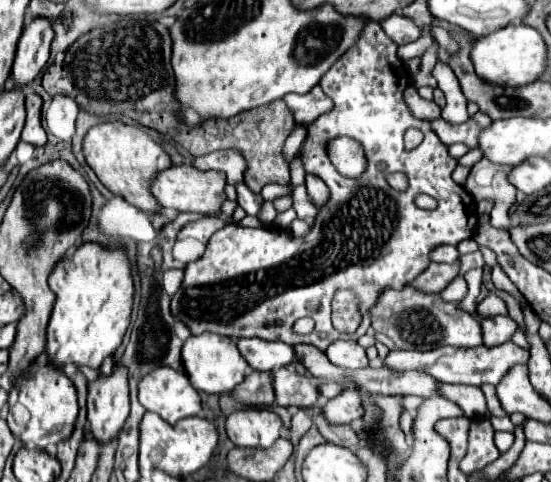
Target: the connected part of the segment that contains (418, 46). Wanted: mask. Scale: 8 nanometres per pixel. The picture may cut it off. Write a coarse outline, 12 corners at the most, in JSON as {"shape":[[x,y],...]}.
{"shape":[[431,34],[399,46],[397,56],[403,62],[423,58],[423,54],[435,46]]}

